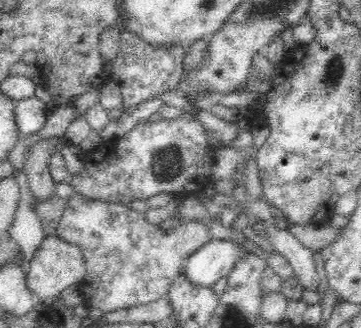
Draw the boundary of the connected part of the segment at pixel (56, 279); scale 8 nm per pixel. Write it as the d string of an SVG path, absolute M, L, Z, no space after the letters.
M57 234L46 235L43 238L27 266L26 282L30 292L35 293L42 303L48 307L51 306L51 303L55 303L53 299L59 297L63 289L82 281L86 272L86 263L81 248L59 238Z

